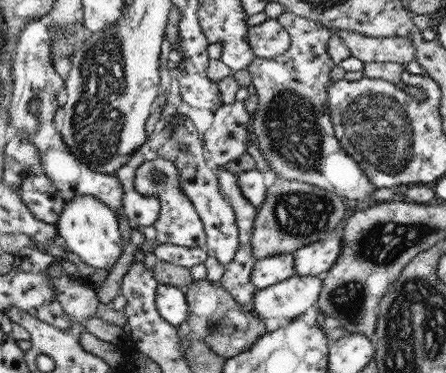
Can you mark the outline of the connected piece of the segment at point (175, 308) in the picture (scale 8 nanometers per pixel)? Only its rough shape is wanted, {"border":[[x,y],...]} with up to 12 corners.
{"border":[[158,285],[160,316],[175,327],[185,325],[190,305],[179,288]]}

